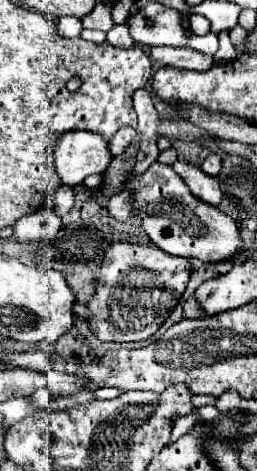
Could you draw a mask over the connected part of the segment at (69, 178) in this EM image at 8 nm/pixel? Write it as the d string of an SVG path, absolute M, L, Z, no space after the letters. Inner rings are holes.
M85 130L63 132L53 148L53 168L65 186L77 186L91 174L103 174L111 162L109 144Z

